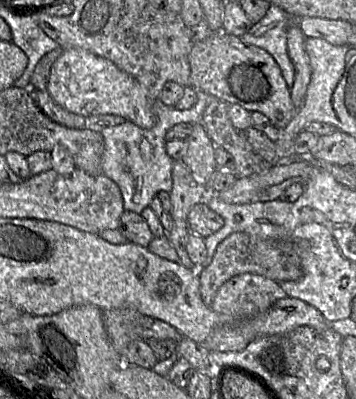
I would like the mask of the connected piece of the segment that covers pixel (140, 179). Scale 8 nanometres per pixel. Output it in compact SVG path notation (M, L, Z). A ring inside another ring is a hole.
M196 90L196 96L196 103L187 110L178 110L174 106L167 106L159 101L153 101L156 123L151 129L142 129L134 123L125 120L119 125L107 127L100 131L104 138L104 153L101 158L102 174L113 180L119 186L123 197L125 210L140 214L146 207L149 206L151 200L158 192L170 192L172 190L172 167L174 160L168 156L165 150L166 133L176 124L195 124L201 121L203 112L210 102L210 95L206 94L204 91ZM144 141L148 142L149 144L148 161L142 159L140 152L140 145Z

